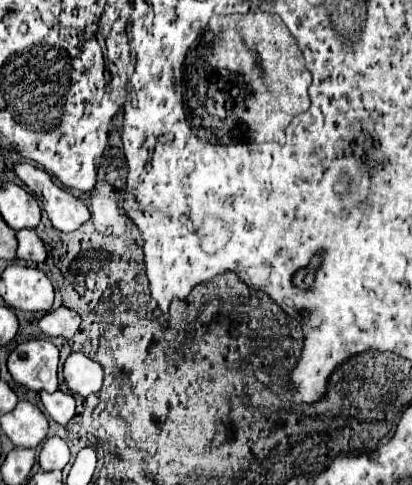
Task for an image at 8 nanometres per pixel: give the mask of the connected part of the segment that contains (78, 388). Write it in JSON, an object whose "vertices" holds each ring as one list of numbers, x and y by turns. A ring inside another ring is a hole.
{"vertices":[[70,353,64,363,64,383,72,393,88,397,98,393,102,387,104,371,100,363,92,361,82,353]]}

